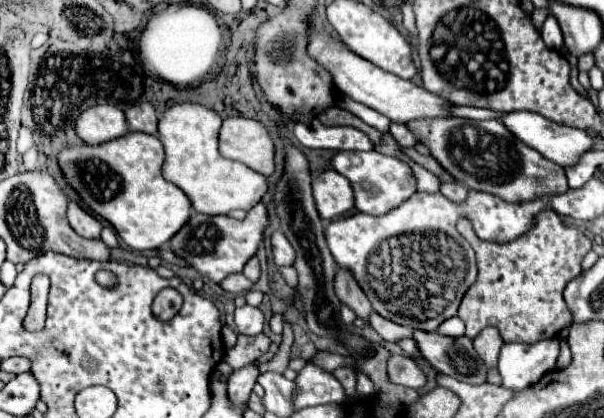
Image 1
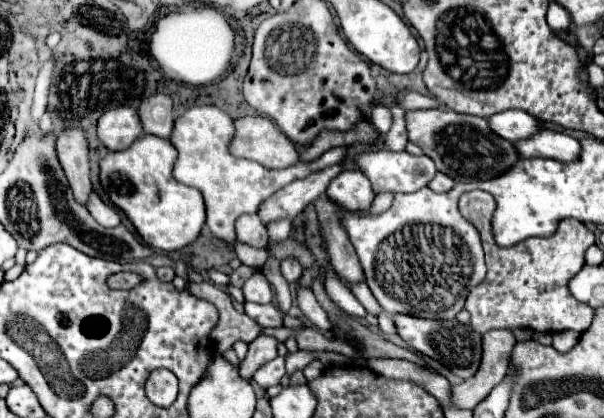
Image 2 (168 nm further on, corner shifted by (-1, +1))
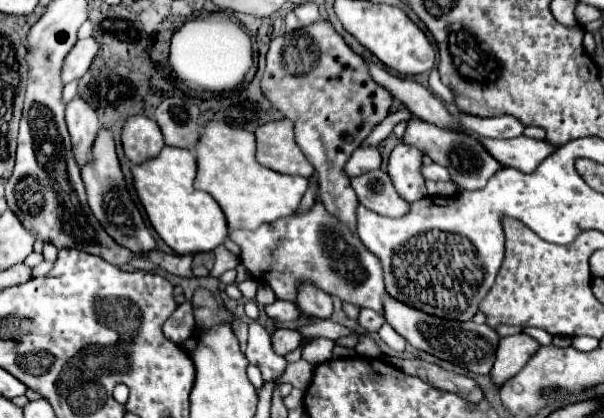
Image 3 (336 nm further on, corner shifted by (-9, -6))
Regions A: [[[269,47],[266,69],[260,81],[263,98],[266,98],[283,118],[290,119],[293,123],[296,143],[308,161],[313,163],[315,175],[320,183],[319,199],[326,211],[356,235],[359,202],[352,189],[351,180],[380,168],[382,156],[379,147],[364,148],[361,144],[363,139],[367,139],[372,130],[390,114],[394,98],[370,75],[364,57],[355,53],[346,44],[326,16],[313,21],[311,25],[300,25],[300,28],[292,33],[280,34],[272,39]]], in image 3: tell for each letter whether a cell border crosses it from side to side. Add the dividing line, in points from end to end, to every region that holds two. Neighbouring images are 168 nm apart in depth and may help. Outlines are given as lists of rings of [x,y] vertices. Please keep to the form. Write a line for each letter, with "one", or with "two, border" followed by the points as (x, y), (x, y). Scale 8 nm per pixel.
A: two, border (360, 146), (352, 152), (342, 168), (350, 180)

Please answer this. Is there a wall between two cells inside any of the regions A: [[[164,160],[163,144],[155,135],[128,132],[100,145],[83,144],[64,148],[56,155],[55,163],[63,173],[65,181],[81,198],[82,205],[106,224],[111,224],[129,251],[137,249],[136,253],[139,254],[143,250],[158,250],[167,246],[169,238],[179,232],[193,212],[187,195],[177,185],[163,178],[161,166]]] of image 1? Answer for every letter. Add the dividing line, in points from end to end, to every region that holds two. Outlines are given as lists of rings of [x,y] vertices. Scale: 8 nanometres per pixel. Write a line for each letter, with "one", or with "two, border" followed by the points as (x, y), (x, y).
A: one

